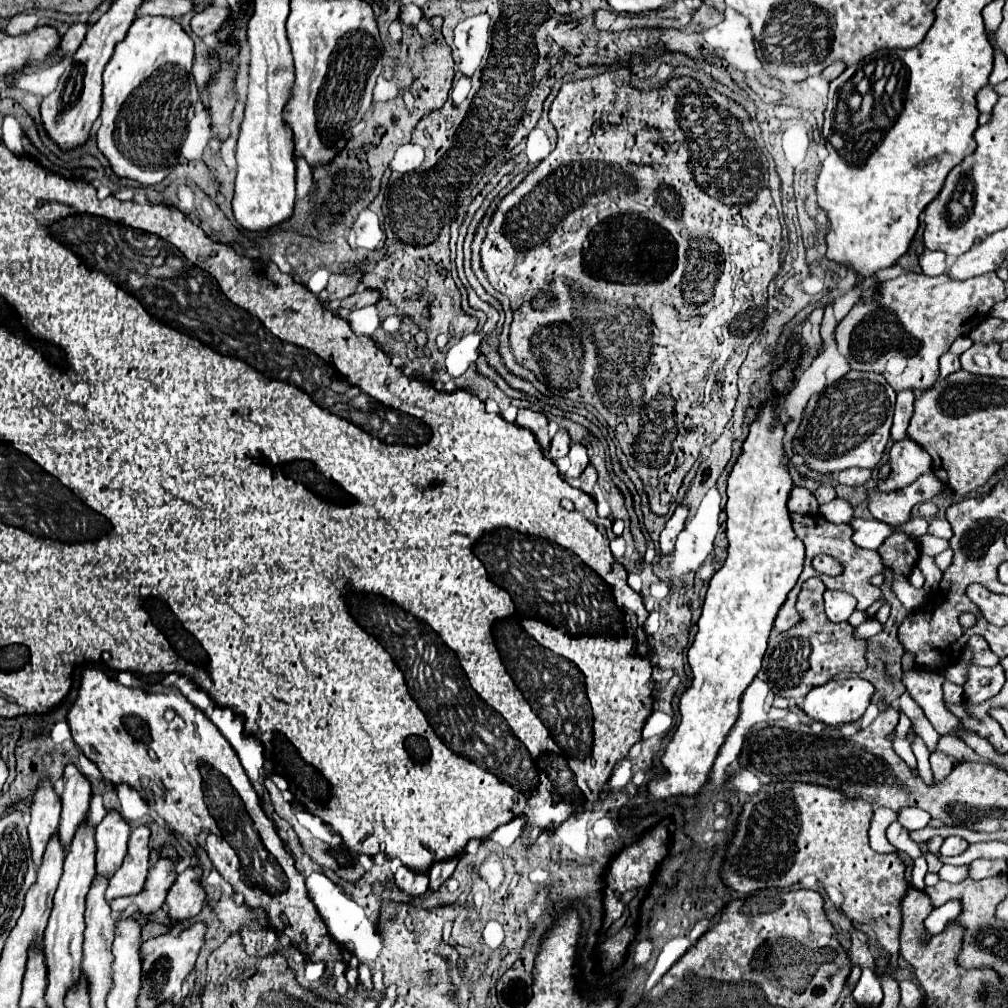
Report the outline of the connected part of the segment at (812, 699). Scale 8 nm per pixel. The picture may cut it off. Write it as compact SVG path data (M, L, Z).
M862 678L830 680L812 688L800 708L812 718L828 726L840 726L860 720L870 704L874 686Z

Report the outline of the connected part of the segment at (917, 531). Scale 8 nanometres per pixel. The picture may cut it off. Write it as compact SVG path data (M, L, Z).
M914 518L912 522L906 524L906 534L910 534L912 538L918 538L922 534L926 534L928 528L928 520L926 518Z

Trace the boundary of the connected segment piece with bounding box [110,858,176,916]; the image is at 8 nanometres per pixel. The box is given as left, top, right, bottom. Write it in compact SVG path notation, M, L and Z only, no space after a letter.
M160 858L148 872L144 890L134 894L134 896L126 896L126 898L116 898L110 902L114 912L124 910L130 904L136 904L140 908L140 912L144 912L146 916L150 916L152 912L160 910L162 904L166 902L168 890L176 880L176 868L174 862L170 858Z

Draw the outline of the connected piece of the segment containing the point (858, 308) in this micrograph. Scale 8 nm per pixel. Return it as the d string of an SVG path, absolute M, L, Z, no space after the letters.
M922 272L902 274L894 280L886 280L878 286L876 300L856 300L848 316L836 326L836 342L840 354L848 360L854 370L862 372L878 372L890 382L890 386L898 390L912 388L916 394L926 390L926 386L934 386L938 380L938 360L944 352L950 350L950 344L962 336L970 334L970 330L982 322L988 310L1006 298L1006 286L996 276L996 272L988 272L982 276L974 276L962 282L954 282L952 278L942 276L926 276Z

